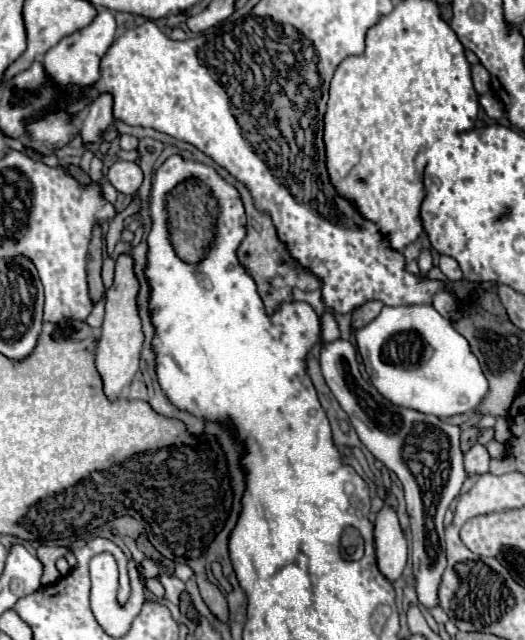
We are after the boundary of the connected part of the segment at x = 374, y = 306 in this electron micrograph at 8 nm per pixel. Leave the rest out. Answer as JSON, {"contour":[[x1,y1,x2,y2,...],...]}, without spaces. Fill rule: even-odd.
{"contour":[[370,301,370,303,364,303,362,307,358,307,354,313,352,313,352,319,374,319,382,309,382,303,380,301]]}

